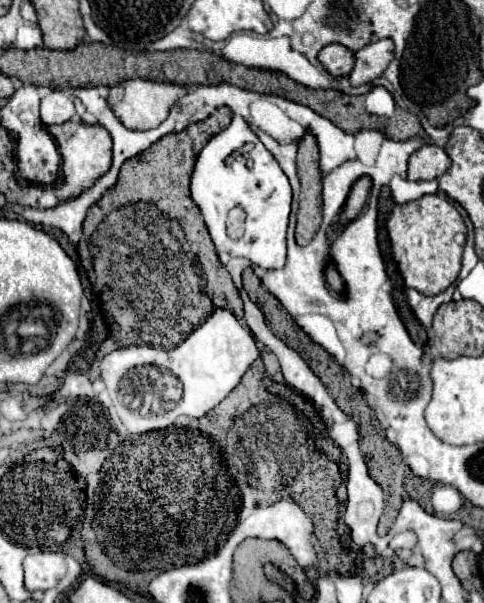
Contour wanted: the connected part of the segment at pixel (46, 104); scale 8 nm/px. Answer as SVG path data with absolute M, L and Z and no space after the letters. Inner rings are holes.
M53 89L41 99L41 121L45 125L61 125L71 119L75 119L75 107L63 91Z

